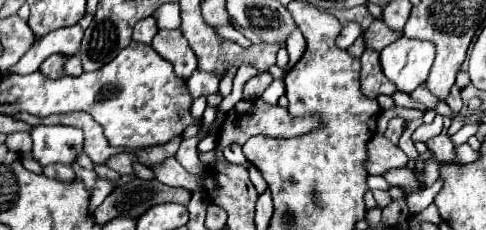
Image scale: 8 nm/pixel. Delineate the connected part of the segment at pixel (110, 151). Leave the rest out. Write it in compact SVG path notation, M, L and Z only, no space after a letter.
M71 111L71 113L61 113L61 115L49 115L49 117L23 115L23 121L29 123L29 125L39 125L39 123L53 125L53 123L63 123L63 125L75 125L75 127L83 129L83 131L85 131L85 137L87 137L87 151L85 151L85 153L93 159L93 163L105 163L111 155L129 151L127 147L113 149L113 147L107 143L101 125L99 125L89 113L83 113L83 111Z

